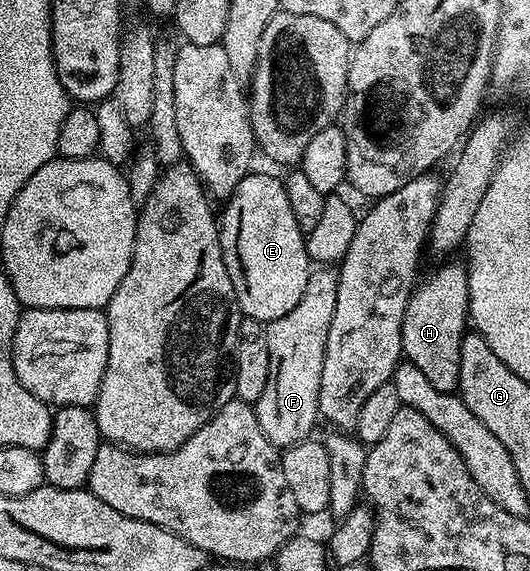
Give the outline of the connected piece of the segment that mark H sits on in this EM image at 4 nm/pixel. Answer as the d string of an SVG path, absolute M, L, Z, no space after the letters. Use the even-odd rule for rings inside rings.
M447 260L444 266L439 266L427 279L420 281L412 289L411 298L407 301L405 316L401 324L401 344L403 358L412 362L417 372L423 373L425 380L433 384L441 392L455 392L459 389L461 376L461 340L469 330L469 280L467 268L462 261Z

